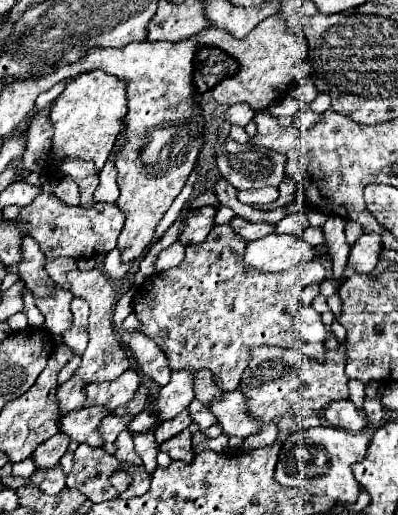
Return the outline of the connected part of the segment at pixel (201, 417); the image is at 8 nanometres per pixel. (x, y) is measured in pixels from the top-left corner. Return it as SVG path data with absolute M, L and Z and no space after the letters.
M192 401L188 409L190 409L190 415L192 415L192 421L198 423L200 429L208 429L212 425L218 425L218 421L216 421L214 413L210 413L208 405L204 405L200 401Z

